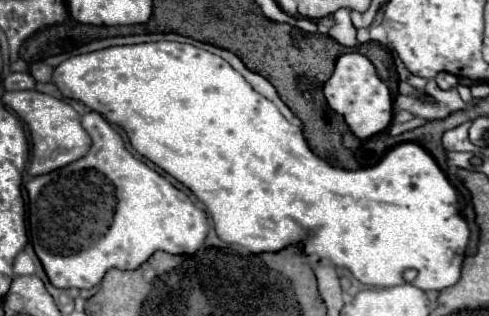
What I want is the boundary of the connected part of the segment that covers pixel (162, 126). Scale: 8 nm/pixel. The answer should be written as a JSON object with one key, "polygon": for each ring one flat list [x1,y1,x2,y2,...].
{"polygon":[[149,42,149,44,133,44,133,46,113,46,81,56,71,56,65,62,61,62,55,72,53,72,53,82,59,88,59,92,71,100,79,100,81,104,89,106,91,110,103,114,109,122,121,126,131,142,131,146,145,158,149,158,153,164,157,164,161,170,165,170,169,176,179,180,183,186,187,186,209,210,211,218,215,220,215,232,223,242,233,242,243,248,247,248,253,254,259,252,277,252,293,242,309,242,309,250,305,248,305,254,319,254,321,258,331,260,335,266,351,270,351,274,367,284,367,286,397,286,405,284,403,280,403,270,415,268,419,270,417,280,413,280,413,286,421,290,443,290,453,286,459,280,461,274,461,264,463,264,463,254,465,246,469,240,469,228,467,222,459,216,457,210,457,194,455,188,449,184,447,176,441,172,437,162,433,160,431,154,427,154,419,144,415,142,403,142,393,146,385,158,371,166,371,168,361,168,361,170,341,170,331,166,327,160,319,158,313,154,305,142,305,136,301,132,301,125,298,122,287,122,277,106,257,94,245,78,235,72,223,58,191,46,191,44,179,44,179,42]]}

